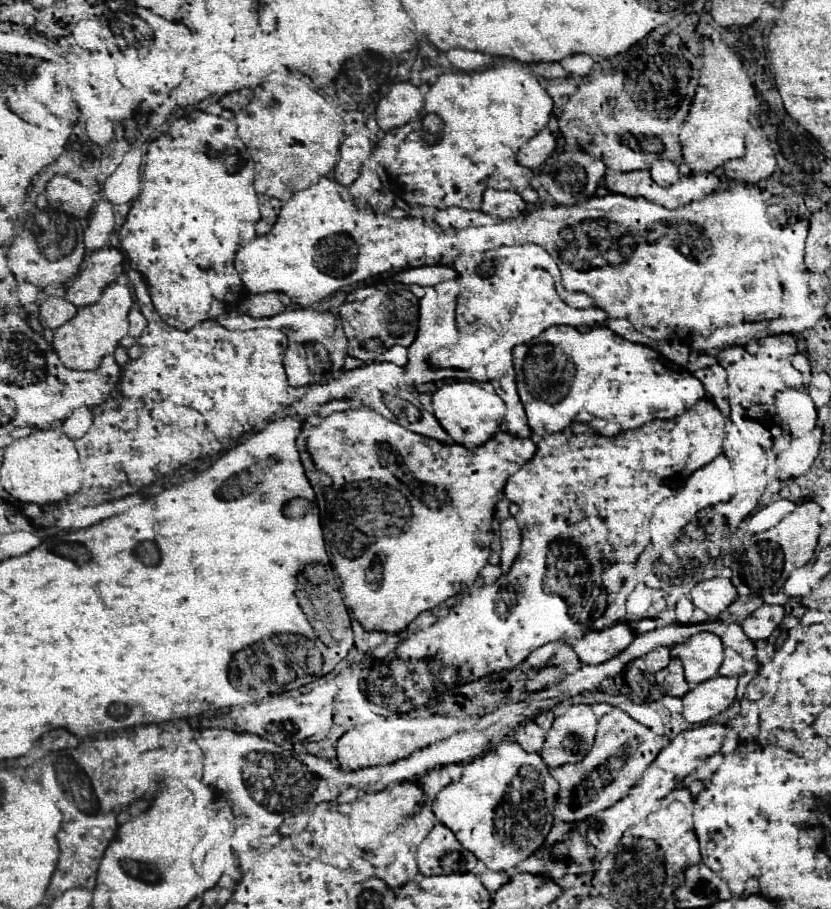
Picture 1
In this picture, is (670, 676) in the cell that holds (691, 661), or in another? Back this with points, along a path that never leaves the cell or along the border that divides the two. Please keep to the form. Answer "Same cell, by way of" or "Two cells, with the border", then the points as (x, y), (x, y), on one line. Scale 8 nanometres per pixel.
Two cells, with the border (673, 657), (675, 659), (678, 659), (680, 661), (680, 664), (682, 664), (682, 676), (684, 677), (684, 682), (687, 684), (688, 687)

